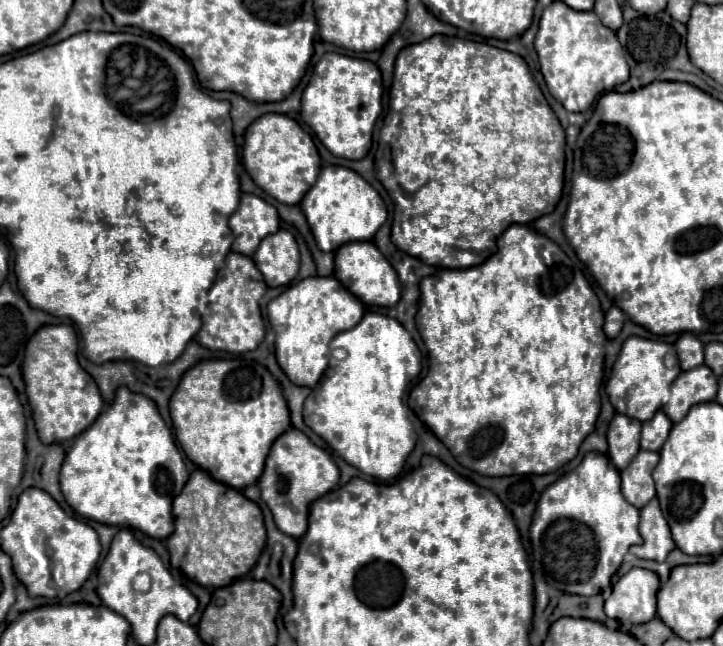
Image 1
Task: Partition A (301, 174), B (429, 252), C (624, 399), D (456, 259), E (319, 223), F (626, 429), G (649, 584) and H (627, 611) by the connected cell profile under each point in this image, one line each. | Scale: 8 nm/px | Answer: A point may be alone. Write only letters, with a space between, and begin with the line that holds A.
A
B D
C
E
F
G H

